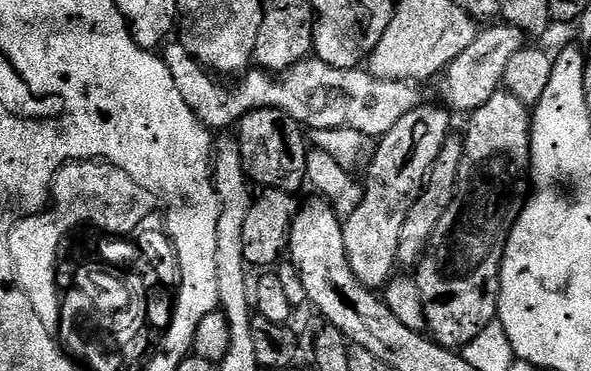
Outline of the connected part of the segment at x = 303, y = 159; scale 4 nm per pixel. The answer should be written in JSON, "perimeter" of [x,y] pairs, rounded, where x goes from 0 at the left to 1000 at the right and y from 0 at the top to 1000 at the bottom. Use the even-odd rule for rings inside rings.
{"perimeter":[[[455,288],[437,294],[435,299],[416,305],[416,315],[406,321],[403,334],[404,353],[403,383],[413,466],[428,496],[433,491],[440,509],[484,515],[489,520],[506,518],[506,504],[511,499],[516,501],[521,480],[525,385],[518,372],[516,345],[509,342],[504,326],[497,326],[497,315],[491,315],[470,294],[457,294]]]}

